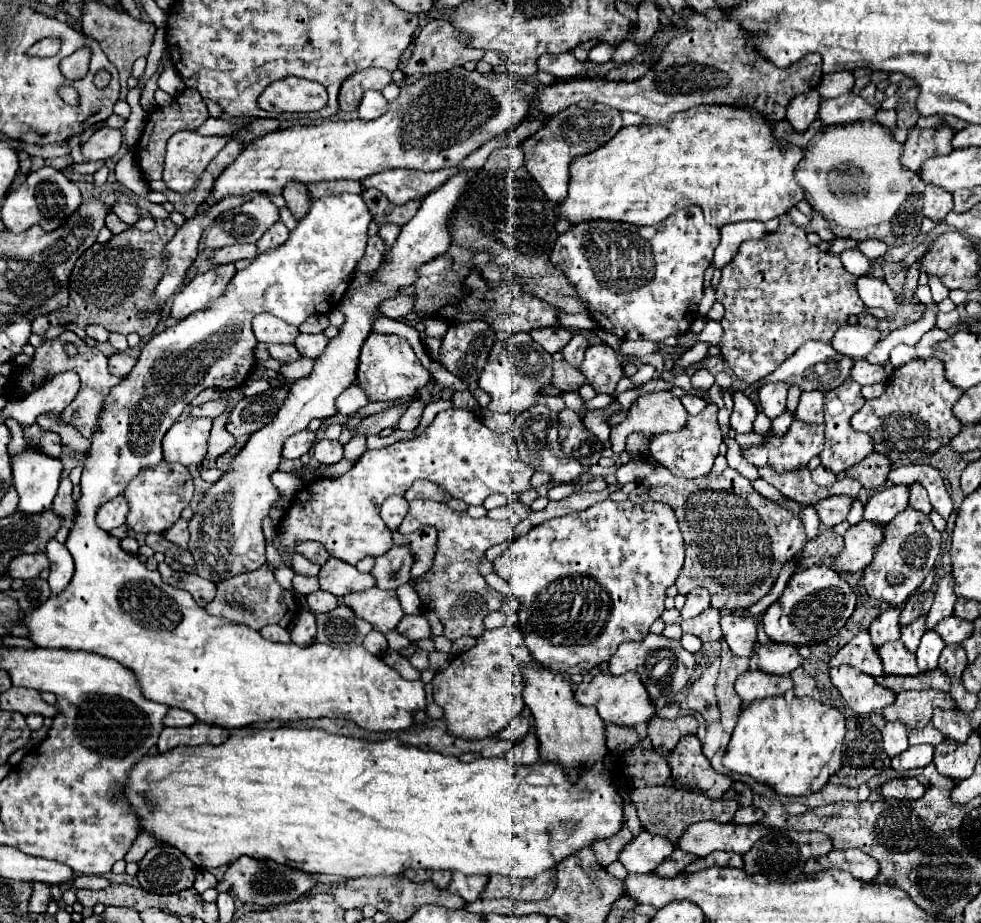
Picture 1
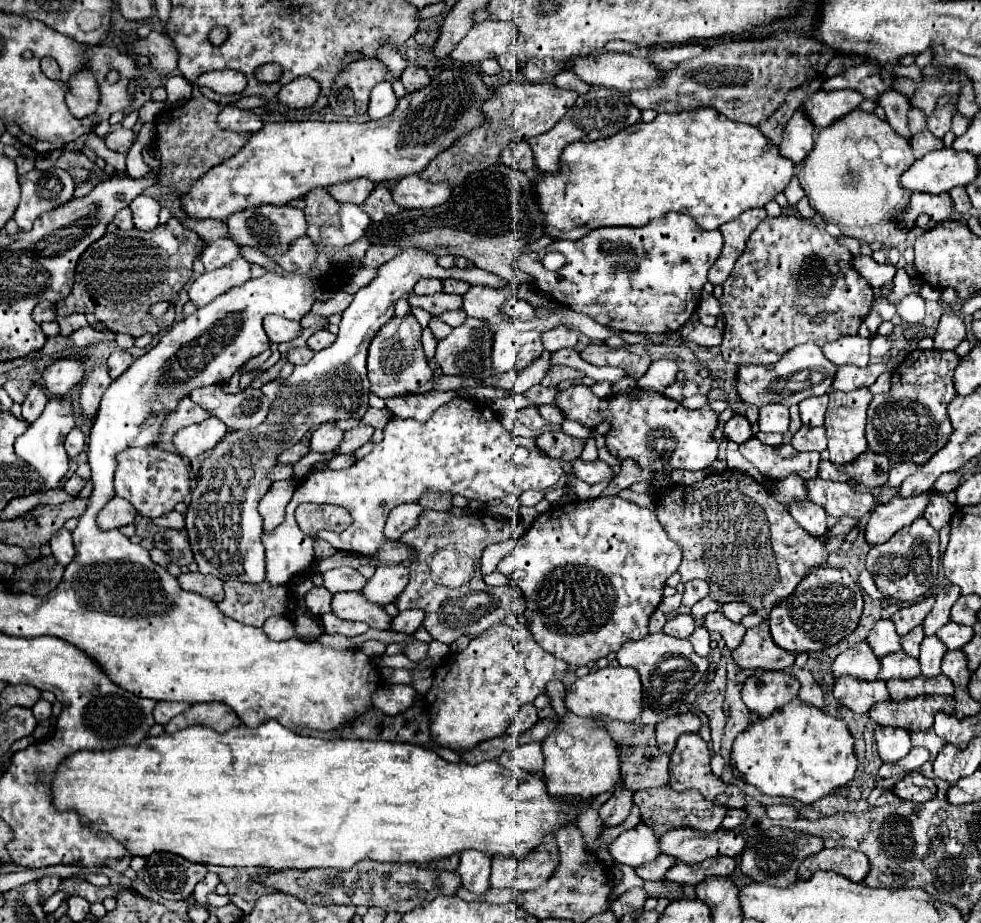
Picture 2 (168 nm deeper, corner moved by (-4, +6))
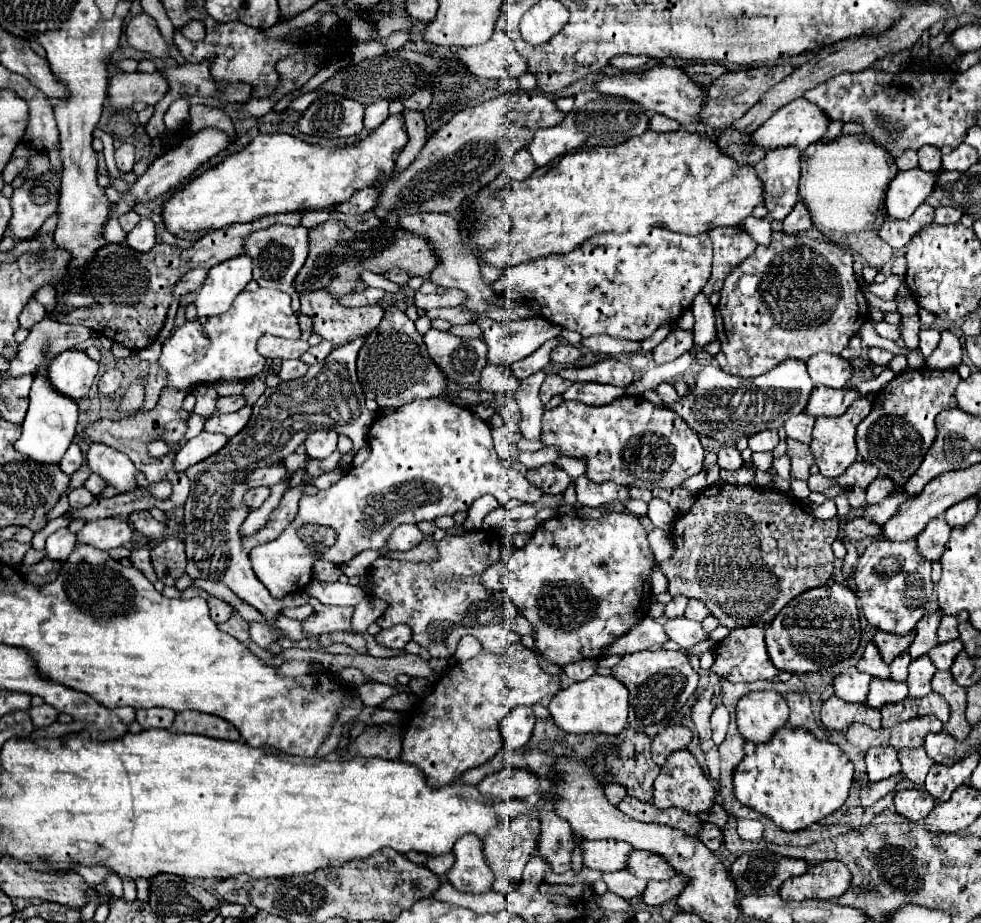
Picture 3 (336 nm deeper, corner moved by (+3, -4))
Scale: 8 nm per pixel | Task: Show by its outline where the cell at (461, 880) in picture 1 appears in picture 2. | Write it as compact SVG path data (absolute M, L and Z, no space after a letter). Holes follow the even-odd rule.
M478 850L460 852L458 874L466 890L484 894L490 888L490 856Z

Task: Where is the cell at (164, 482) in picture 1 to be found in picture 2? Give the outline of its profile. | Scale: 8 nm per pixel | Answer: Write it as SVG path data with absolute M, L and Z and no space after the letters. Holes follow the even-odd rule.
M152 446L152 448L124 450L124 454L118 454L116 460L118 466L114 474L114 492L116 496L128 500L136 508L136 512L140 512L144 518L150 520L158 518L170 512L178 502L188 500L190 476L184 458Z

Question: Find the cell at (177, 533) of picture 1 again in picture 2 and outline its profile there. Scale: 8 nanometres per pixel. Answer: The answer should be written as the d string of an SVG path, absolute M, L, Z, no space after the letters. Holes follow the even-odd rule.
M170 510L168 514L164 514L160 518L154 518L152 522L156 526L160 526L160 528L174 528L174 530L182 530L184 528L184 516L178 514L176 510Z

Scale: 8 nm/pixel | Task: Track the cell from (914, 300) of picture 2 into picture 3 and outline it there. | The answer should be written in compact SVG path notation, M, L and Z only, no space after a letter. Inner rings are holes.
M929 326L921 328L921 332L919 332L919 350L923 352L925 358L937 348L937 342L939 342L939 330L929 328Z

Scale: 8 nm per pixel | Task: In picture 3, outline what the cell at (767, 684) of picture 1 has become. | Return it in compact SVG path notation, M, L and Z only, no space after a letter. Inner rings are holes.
M775 690L749 692L737 702L737 726L745 740L761 744L789 720L789 706Z

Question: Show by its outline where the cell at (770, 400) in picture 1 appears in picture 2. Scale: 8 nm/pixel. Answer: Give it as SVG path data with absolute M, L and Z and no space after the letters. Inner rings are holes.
M766 404L760 410L758 426L762 432L780 432L784 434L788 430L788 408L782 404Z

